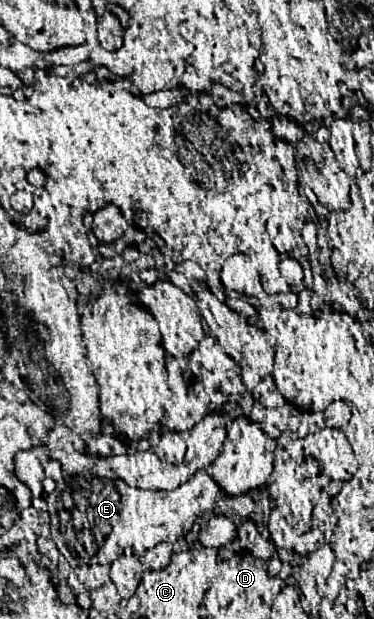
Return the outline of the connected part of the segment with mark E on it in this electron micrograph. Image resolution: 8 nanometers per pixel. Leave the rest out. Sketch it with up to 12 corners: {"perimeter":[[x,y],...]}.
{"perimeter":[[69,474],[47,494],[61,558],[107,564],[173,544],[205,512],[267,521],[275,481],[227,496]]}

